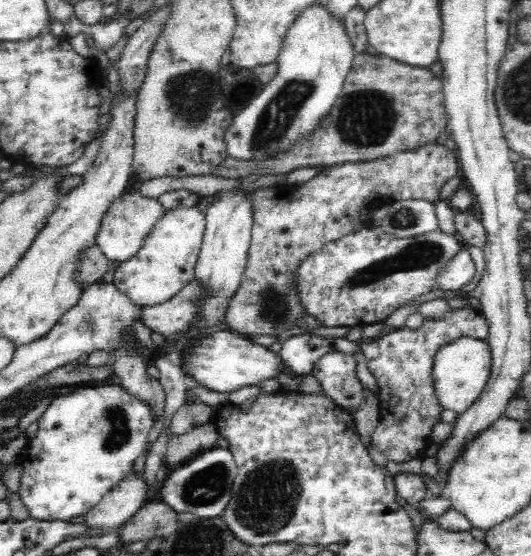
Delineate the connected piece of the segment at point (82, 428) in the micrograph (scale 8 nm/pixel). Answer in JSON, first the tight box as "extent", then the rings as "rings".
{"extent":[18,380,156,522],"rings":[[[113,380],[86,386],[79,386],[77,392],[73,394],[65,394],[65,396],[54,397],[46,412],[39,418],[39,430],[37,437],[29,440],[26,445],[24,454],[21,454],[21,478],[20,487],[18,490],[19,496],[29,511],[29,517],[37,521],[62,521],[68,522],[71,518],[84,516],[90,512],[94,507],[97,507],[100,500],[117,484],[129,471],[133,470],[133,462],[137,459],[146,448],[147,437],[149,430],[153,428],[156,423],[156,414],[152,412],[152,406],[145,404],[145,401],[140,398],[134,398],[125,388],[115,384]]]}

